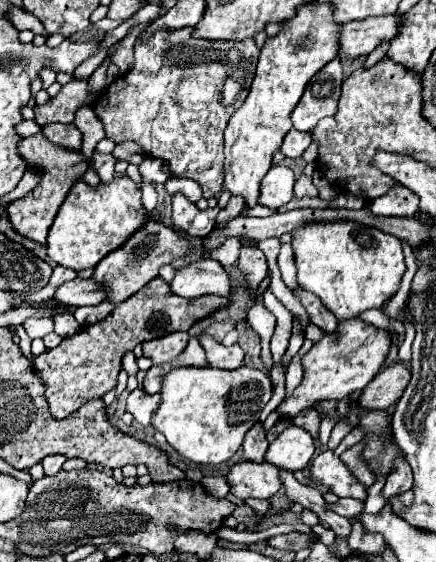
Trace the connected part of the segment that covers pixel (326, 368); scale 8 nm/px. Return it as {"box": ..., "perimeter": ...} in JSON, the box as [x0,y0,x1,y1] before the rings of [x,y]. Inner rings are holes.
{"box":[277,320,393,416],"perimeter":[[[347,320],[339,324],[335,332],[325,332],[323,338],[313,344],[313,348],[303,356],[303,382],[295,388],[291,398],[283,400],[277,410],[281,416],[297,416],[301,410],[311,408],[319,400],[341,400],[351,392],[363,390],[383,368],[393,336],[387,330],[379,330],[373,324],[357,320]]]}

